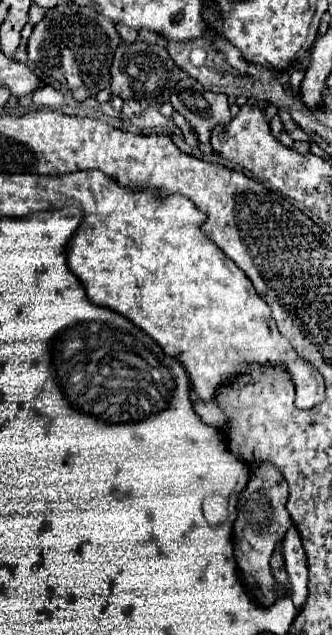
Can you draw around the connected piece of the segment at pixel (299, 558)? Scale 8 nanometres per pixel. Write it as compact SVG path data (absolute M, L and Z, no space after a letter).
M291 527L283 541L281 541L281 551L285 559L285 569L289 575L289 589L291 589L291 601L297 605L297 609L303 607L305 597L307 597L307 561L305 553L301 547L301 539L295 527Z

